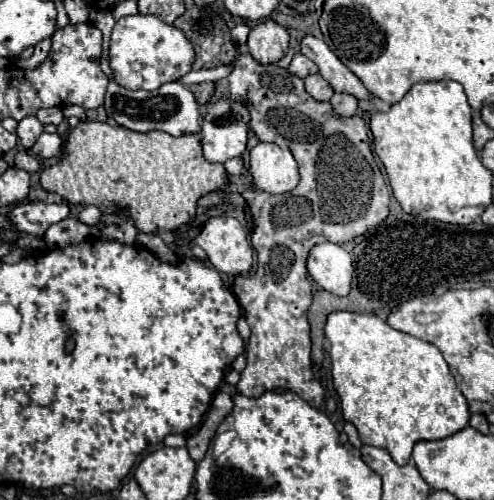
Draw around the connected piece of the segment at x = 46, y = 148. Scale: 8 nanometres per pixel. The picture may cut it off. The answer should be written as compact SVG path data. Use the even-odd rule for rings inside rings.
M41 133L37 143L31 147L31 153L37 155L37 157L43 157L43 159L57 157L59 151L61 151L61 143L63 143L63 139L57 133L53 133L53 135Z

